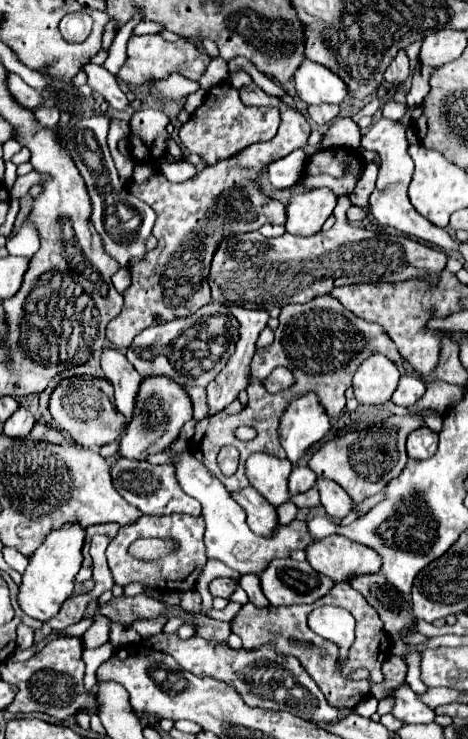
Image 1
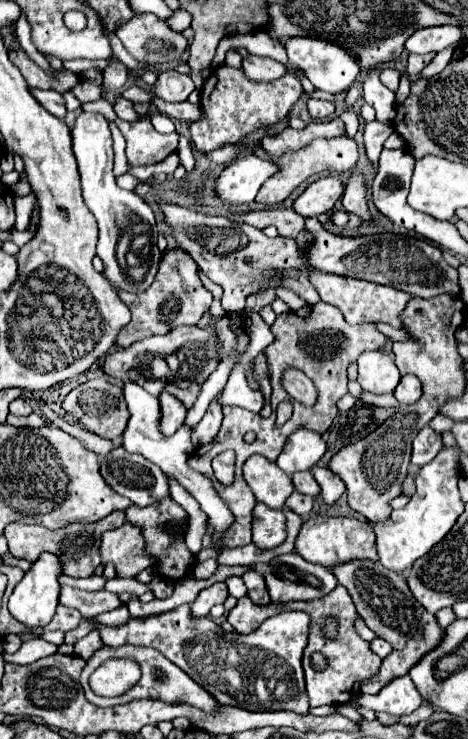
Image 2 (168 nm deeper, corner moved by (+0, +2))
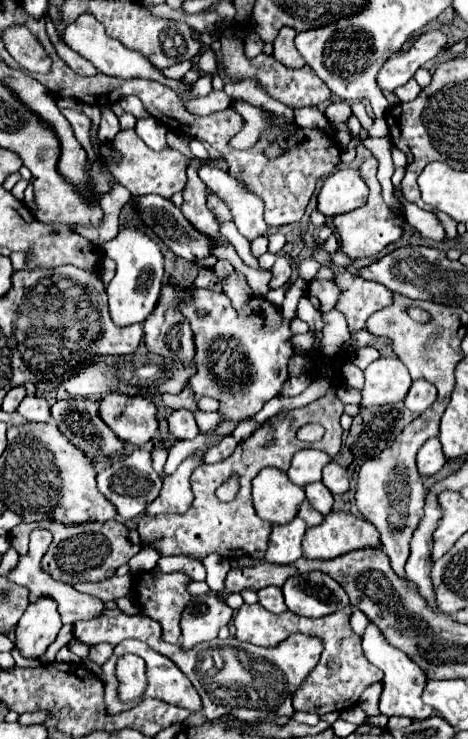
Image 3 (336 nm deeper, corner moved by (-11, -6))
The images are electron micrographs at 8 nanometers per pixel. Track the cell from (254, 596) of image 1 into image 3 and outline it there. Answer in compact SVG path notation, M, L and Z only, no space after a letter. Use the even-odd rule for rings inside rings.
M277 586L261 588L261 590L257 592L257 596L259 596L259 604L261 604L263 608L267 608L269 612L273 612L273 614L281 614L281 612L287 610L287 606L285 606L285 602L283 602L283 592L281 592L281 588L277 588Z

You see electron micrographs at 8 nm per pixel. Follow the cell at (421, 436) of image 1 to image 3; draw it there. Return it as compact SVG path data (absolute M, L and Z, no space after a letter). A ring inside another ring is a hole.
M429 438L417 454L417 468L421 476L437 474L447 464L447 458L443 456L443 448L437 438Z

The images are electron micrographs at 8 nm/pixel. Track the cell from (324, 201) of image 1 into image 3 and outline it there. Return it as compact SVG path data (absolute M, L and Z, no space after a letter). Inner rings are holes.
M337 170L325 178L317 194L317 210L327 218L351 212L367 202L367 192L359 170Z

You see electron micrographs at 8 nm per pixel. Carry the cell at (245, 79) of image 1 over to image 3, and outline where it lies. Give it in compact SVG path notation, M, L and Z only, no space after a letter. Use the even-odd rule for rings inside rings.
M281 28L279 36L273 42L273 56L275 60L279 60L283 66L287 68L303 68L305 60L301 58L301 54L297 52L293 40L295 40L295 30L291 28Z

